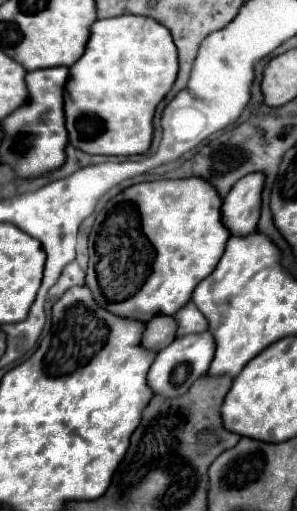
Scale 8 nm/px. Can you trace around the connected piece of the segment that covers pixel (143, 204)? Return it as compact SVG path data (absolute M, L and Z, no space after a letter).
M190 177L138 183L124 189L118 195L118 201L134 201L134 205L142 209L142 229L146 229L146 237L154 241L154 249L158 249L158 261L154 261L154 273L150 273L150 281L138 289L138 297L132 295L126 301L106 303L102 307L120 317L136 313L146 317L154 317L158 313L174 315L190 301L194 287L214 271L224 253L230 233L222 225L222 199L218 193L214 193L210 183L202 181L200 177Z

